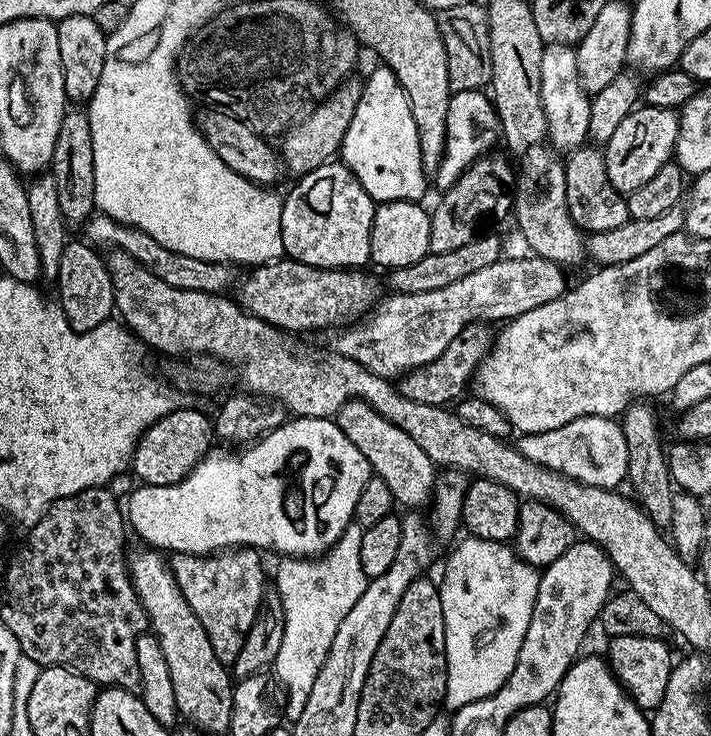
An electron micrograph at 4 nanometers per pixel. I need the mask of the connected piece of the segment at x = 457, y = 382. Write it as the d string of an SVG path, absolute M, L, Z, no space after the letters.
M480 322L469 324L467 328L461 330L458 338L454 338L454 342L450 342L450 346L446 346L446 350L442 350L442 354L434 362L415 368L412 372L399 377L400 395L414 402L441 406L448 406L459 401L465 395L464 387L468 383L470 385L473 383L477 367L484 363L488 349L492 346L493 333L491 331L488 333L484 328L487 327Z

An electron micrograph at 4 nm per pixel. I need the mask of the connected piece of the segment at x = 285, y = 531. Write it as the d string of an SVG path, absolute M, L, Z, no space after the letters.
M305 416L292 418L272 432L265 432L259 440L249 443L239 450L232 450L236 452L227 452L224 448L218 448L209 450L200 459L198 466L194 466L192 473L182 482L171 484L170 486L146 484L133 487L126 500L126 520L130 525L131 531L133 528L144 539L141 541L145 545L157 550L163 550L168 554L185 552L195 556L206 556L221 550L235 550L237 548L265 550L264 548L269 548L272 552L281 552L279 555L284 558L315 558L327 552L329 548L333 548L346 530L346 526L353 523L358 494L362 494L362 486L366 486L366 482L374 474L370 462L366 462L362 450L358 450L358 446L354 446L354 442L350 442L350 438L346 438L346 434L342 434L342 430L336 424L335 419L332 418L322 420L311 420Z

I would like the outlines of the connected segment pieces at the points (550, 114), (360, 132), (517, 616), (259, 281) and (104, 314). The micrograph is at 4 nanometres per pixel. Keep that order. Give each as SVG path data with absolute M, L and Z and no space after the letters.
M566 44L547 45L542 54L542 108L546 110L548 123L547 141L557 153L567 154L588 140L591 105L589 93L584 91L582 78L578 74L575 47Z
M378 66L368 76L368 81L365 79L362 84L362 91L360 93L360 101L358 102L358 110L354 110L354 118L350 122L350 130L346 130L346 138L340 143L340 150L338 153L339 159L346 167L356 175L358 182L366 190L366 194L370 194L373 200L383 202L386 200L414 200L417 202L423 201L424 196L424 179L426 173L422 166L422 154L418 150L418 130L414 126L414 114L410 110L410 102L404 93L404 87L396 81L396 76L385 66Z
M469 535L448 556L444 564L444 581L439 581L440 597L442 598L442 618L446 626L446 658L448 659L448 685L444 695L443 707L455 710L466 706L470 702L478 702L490 694L494 694L510 678L514 666L518 662L518 650L522 650L522 638L526 638L526 630L530 626L530 614L534 610L534 598L538 594L540 585L540 572L531 568L507 543L498 540L483 540L474 535Z
M281 258L279 260L273 260L270 264L257 264L249 272L252 273L245 278L244 285L240 288L240 296L238 295L240 307L251 314L251 316L257 316L262 322L266 322L270 326L274 326L275 328L280 329L280 331L289 334L300 334L300 331L302 331L303 328L336 328L335 330L340 330L345 326L351 326L357 323L361 318L367 316L368 313L376 307L382 296L379 282L376 281L374 277L367 276L367 271L358 268L315 268L314 266L306 266L297 260Z
M83 239L74 240L65 243L62 250L62 262L58 266L54 287L60 291L58 303L73 330L89 332L94 330L94 326L102 326L102 322L113 319L116 306L114 286L105 257Z

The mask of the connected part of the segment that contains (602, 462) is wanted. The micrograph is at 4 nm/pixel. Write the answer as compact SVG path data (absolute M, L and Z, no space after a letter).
M583 416L558 426L558 430L530 432L519 437L520 453L530 462L544 466L586 486L613 490L628 478L628 451L623 427L611 416Z

